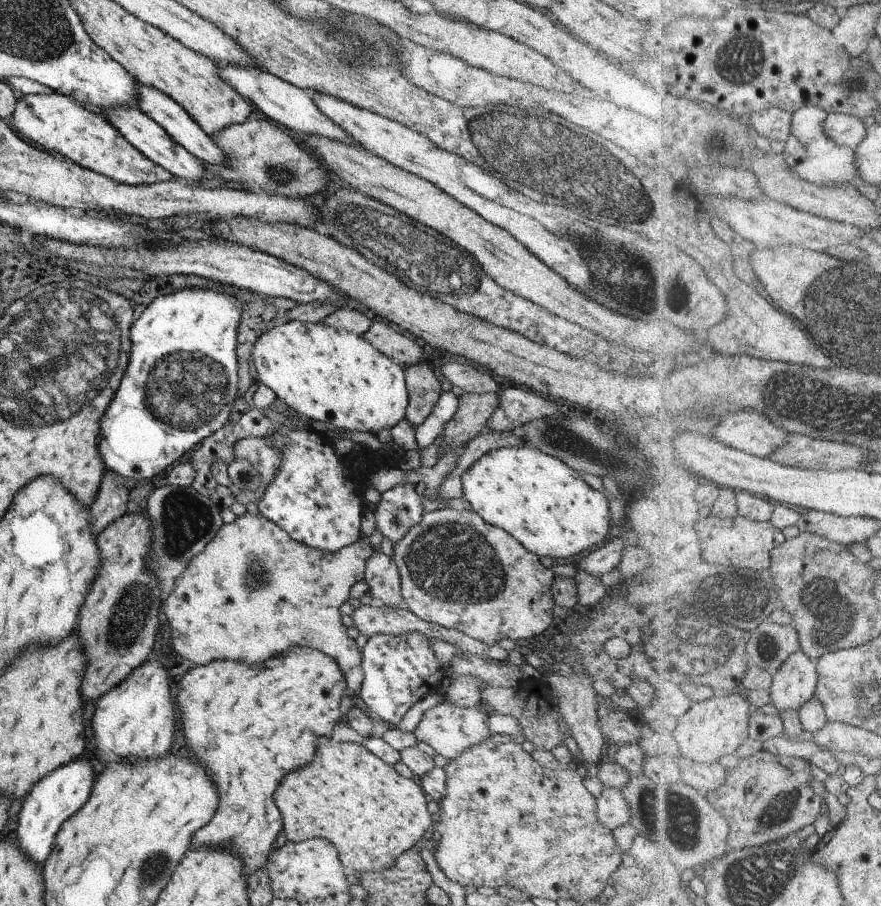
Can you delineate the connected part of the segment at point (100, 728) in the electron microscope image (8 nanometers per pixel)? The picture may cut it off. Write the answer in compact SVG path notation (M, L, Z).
M146 660L136 666L131 672L121 681L117 683L117 686L110 688L107 692L104 692L99 698L97 698L97 702L95 702L95 712L93 712L93 734L95 736L95 748L97 748L97 752L99 752L99 758L101 758L101 764L97 767L104 767L105 762L109 762L109 760L121 760L121 758L157 758L157 756L161 756L161 754L165 754L167 752L167 748L169 748L169 744L173 742L173 736L175 736L175 710L173 710L173 702L171 702L171 690L169 689L169 680L167 679L167 670L169 668L165 668L163 665L159 664L157 660Z

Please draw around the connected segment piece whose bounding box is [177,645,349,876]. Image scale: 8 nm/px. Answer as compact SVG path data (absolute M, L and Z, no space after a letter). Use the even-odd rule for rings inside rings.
M291 645L283 652L266 658L263 662L246 665L231 659L209 661L187 671L177 694L177 704L187 746L195 754L197 762L203 762L217 782L219 806L209 824L193 834L190 848L206 846L214 849L229 849L244 862L244 873L249 876L266 863L272 851L271 843L282 829L280 812L272 794L280 780L297 767L313 758L316 738L333 737L339 723L345 720L343 706L348 699L345 677L337 663L318 650Z

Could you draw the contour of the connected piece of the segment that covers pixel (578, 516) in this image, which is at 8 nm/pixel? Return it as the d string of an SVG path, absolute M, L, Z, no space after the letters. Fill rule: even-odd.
M533 445L501 447L487 451L464 470L460 483L462 503L470 506L487 524L509 533L525 550L541 558L548 556L553 561L565 560L587 550L589 546L599 546L607 534L607 529L612 525L603 492L592 489L580 473Z

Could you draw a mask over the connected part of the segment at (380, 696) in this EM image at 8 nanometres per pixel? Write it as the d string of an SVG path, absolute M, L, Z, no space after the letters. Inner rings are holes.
M417 631L370 636L360 657L363 678L358 698L371 716L379 716L393 727L415 702L428 694L438 693L445 677L442 664L429 645L429 638Z

